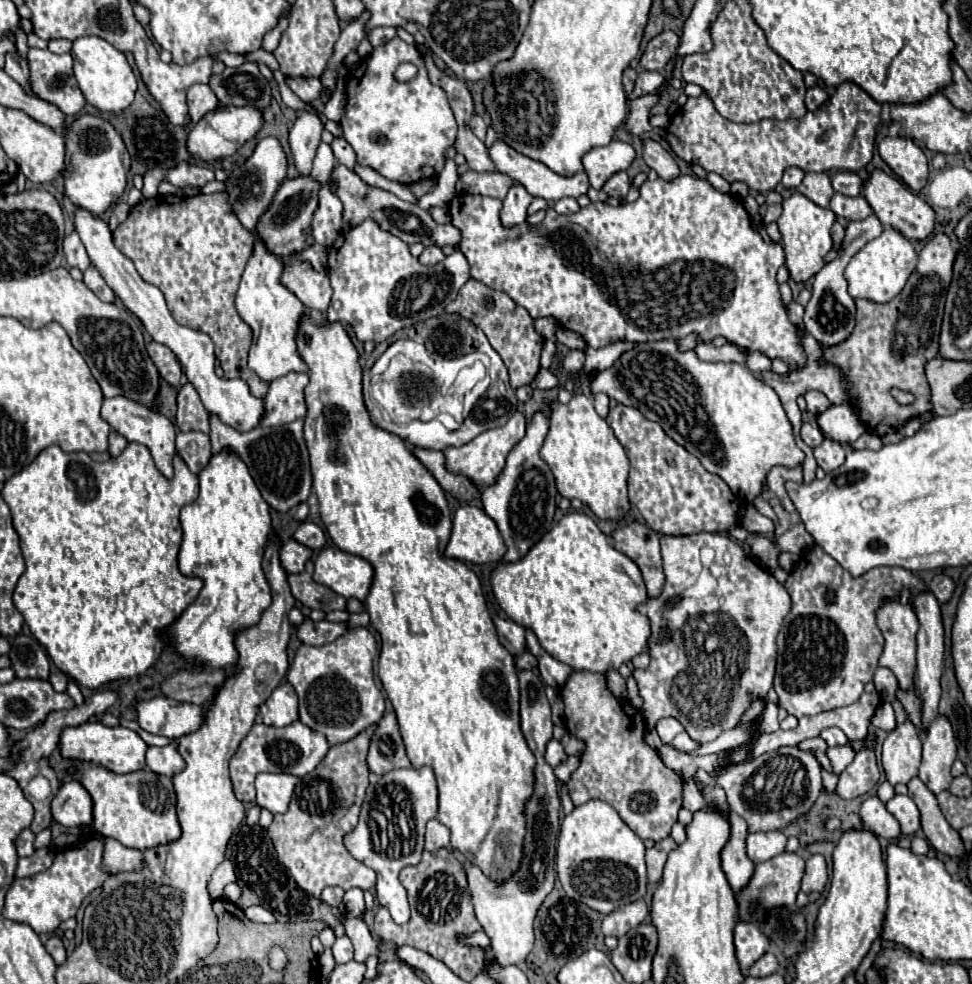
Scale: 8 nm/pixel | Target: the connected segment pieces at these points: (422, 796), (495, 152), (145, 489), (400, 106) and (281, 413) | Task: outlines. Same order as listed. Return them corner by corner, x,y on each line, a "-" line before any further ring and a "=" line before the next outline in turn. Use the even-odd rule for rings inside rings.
430,767
394,769
382,775
382,779
376,785
368,787
360,811
360,821
350,833
344,835
344,845
348,853
366,867
372,867
376,871
378,901
382,907
390,911
396,923
408,923
410,919
406,889
398,881
398,873
402,867
416,865
420,861
424,849
424,827
428,819
436,817
436,809
438,791
-
378,819
384,821
382,827
378,827
=
498,139
498,141
492,145
492,149
490,149
490,159
494,161
494,165
496,165
498,171
510,175
516,183
524,185
526,191
528,191
532,197
542,197
542,199
546,199
546,201
558,201
560,197
580,197
580,195
584,195
584,193
588,191
588,187
590,187
590,183
588,183
584,171
574,173
574,175
570,175
570,177
562,177
562,175
550,171
544,163
538,163
538,161
534,161
534,159
526,159
524,155
518,155
518,153
516,153
510,145
506,145
502,139
=
128,443
128,447
118,457
112,457
104,463
92,461
90,455
86,455
86,453
64,453
58,445
52,445
52,447
44,449
26,469
22,469
20,473
16,473
14,477
10,477
4,483
2,499
8,503
8,507
12,511
14,529
20,535
20,547
22,547
22,555
26,561
26,569
20,575
18,585
14,589
14,605
22,613
24,621
28,619
30,633
46,647
54,665
88,689
100,689
102,685
106,685
110,681
128,679
128,677
140,675
148,667
152,667
166,647
166,639
164,639
162,631
166,631
182,615
182,611
194,603
194,599
198,597
198,593
204,585
204,581
200,577
186,577
178,569
178,545
182,539
178,513
184,505
190,505
198,499
198,477
186,467
186,463
182,463
182,459
178,457
178,469
174,471
174,477
168,481
156,469
148,447
140,445
140,443
=
394,37
388,43
374,47
374,51
366,59
362,59
360,65
352,71
346,81
346,109
340,119
340,125
344,129
344,139
356,151
358,163
362,167
372,167
382,177
404,185
412,185
420,179
438,175
444,167
446,149
452,147
456,135
456,119
452,115
444,89
430,83
422,55
414,45
404,43
400,37
-
400,63
414,63
418,67
418,73
412,81
402,83
394,77
396,67
=
288,373
270,383
270,391
264,397
266,415
262,417
264,427
276,427
292,423
306,415
304,387
308,385
308,373

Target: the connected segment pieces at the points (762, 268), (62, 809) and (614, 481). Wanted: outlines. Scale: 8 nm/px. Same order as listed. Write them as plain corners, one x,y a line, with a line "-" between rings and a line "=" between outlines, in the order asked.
680,175
676,181
664,181
660,177
645,181
633,203
590,203
578,213
568,215
572,223
556,215
554,209
548,209
546,219
536,227
522,223
514,229
504,229
500,225
500,209
500,199
466,193
456,195
448,205
450,223
462,231
458,249
470,263
470,275
496,291
508,293
534,319
554,317
562,327
580,333
596,349
614,341
644,343
680,339
694,333
704,343
722,335
748,353
760,351
770,359
780,357
790,367
804,363
804,351
798,345
800,331
790,323
776,283
776,271
784,265
782,245
766,243
752,227
742,203
732,195
716,191
706,179
=
62,783
52,799
52,815
64,827
84,827
92,823
92,799
90,793
78,783
=
578,393
568,405
554,403
550,409
550,431
544,439
540,455
550,465
562,497
580,499
598,519
604,521
620,521
630,513
628,455
610,433
608,423
594,411
590,397

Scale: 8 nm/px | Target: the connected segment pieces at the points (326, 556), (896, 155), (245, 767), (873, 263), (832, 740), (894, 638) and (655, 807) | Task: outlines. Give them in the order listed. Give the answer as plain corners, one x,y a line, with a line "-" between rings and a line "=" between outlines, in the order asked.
324,547
318,553
314,567
314,581
346,599
356,597
358,601
364,601
374,581
374,569
366,559
336,547
=
884,137
878,143
878,151
912,191
920,191
928,183
928,159
912,139
=
294,721
286,727
268,727
268,725
254,725
250,733
242,739
238,751
230,759
230,777
234,785
234,793
242,803
254,803
254,779
262,771
270,773
290,773
294,777
304,777
312,773
320,761
326,757
330,743
326,735
=
884,229
884,233
880,237
868,241
848,263
848,267
846,267
848,293
854,299
866,299
872,303
886,303
902,291
908,275
916,267
916,261
918,261
918,255
916,255
912,243
906,237
902,237
898,231
=
838,727
824,729
824,731
820,733
820,737
822,737
828,745
846,745
846,743
848,743
848,737
846,737
844,731
838,729
=
888,599
876,609
876,621
886,639
884,653
878,665
888,667
896,675
900,687
910,687
910,683
914,683
916,677
916,631
918,631
918,619
912,605
900,603
900,599
=
574,671
560,689
560,695
568,731
586,743
580,767
566,783
572,803
584,805
590,799
606,801
640,839
660,841
668,837
682,807
682,777
670,771
658,757
658,751
644,743
642,713
630,705
628,719
622,701
608,691
602,673

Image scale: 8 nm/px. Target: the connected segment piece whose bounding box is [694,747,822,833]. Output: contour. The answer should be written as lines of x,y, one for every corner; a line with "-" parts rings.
780,747
776,751
764,753
764,755
756,757
756,759
752,759
750,763
744,763
744,765
728,769
718,779
714,779
706,771
698,769
694,779
706,785
718,783
720,787
724,787
730,809
746,819
750,833
784,829
786,825
794,823
800,815
806,815
814,807
814,801
818,799
818,795
822,793
822,767
820,767
820,763
814,759
814,755
810,755
806,751
800,751
798,747

